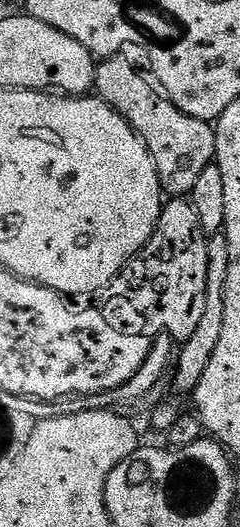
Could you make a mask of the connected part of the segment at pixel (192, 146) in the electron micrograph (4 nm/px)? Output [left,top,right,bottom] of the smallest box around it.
[95,54,217,197]

